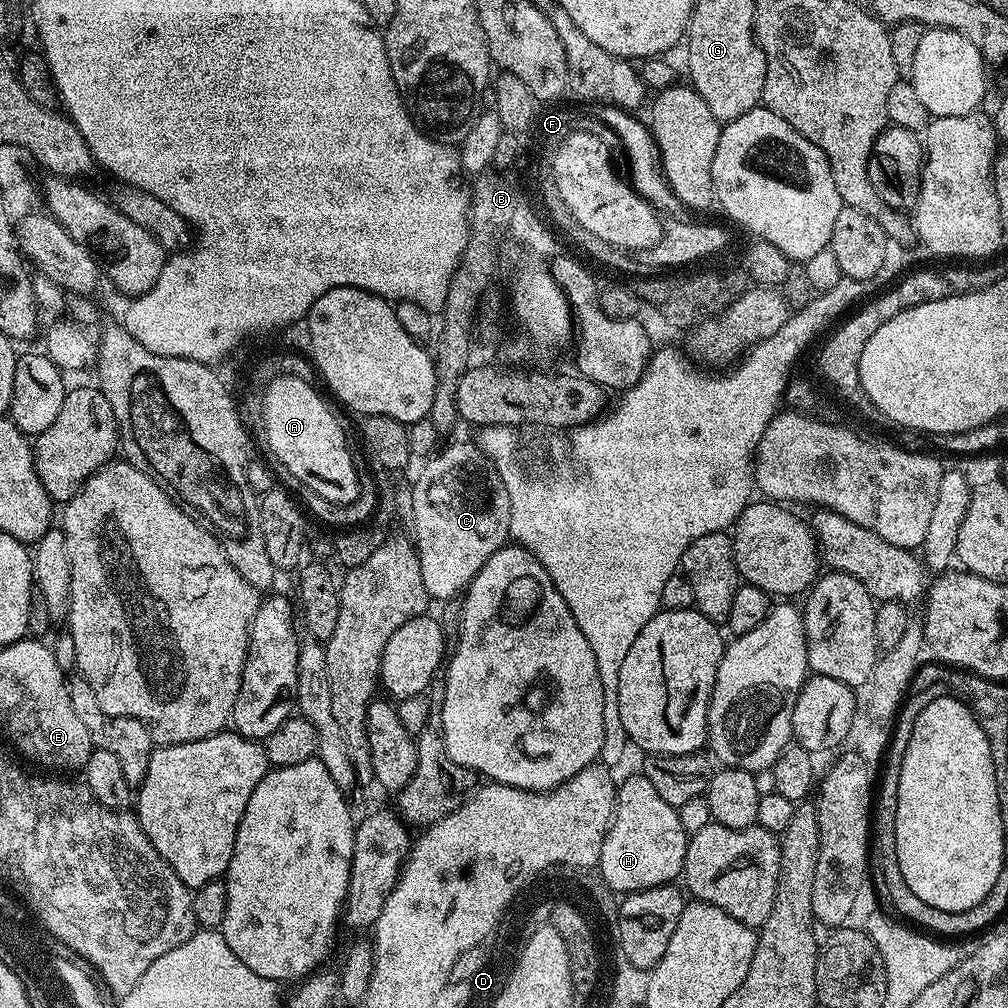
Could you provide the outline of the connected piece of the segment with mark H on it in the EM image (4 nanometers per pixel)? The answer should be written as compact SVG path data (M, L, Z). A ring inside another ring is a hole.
M642 774L628 776L619 781L616 790L616 811L612 813L612 825L608 827L606 838L602 842L602 854L598 865L598 876L617 894L641 892L659 884L670 884L684 871L684 859L687 854L689 833L682 830L680 813L672 807L658 790L654 790L654 782Z

